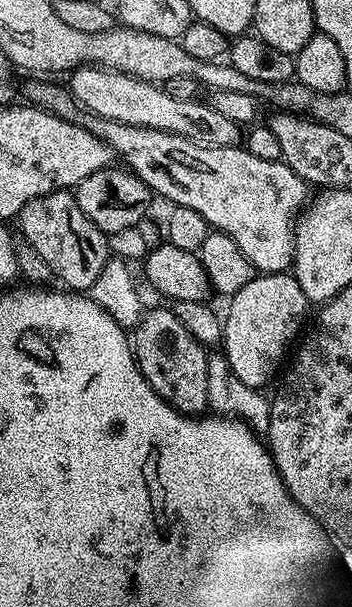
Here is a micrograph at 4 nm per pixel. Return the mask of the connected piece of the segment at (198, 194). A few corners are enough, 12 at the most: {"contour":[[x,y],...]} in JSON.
{"contour":[[43,78],[32,105],[106,142],[156,197],[287,272],[309,186],[282,159],[89,112]]}

